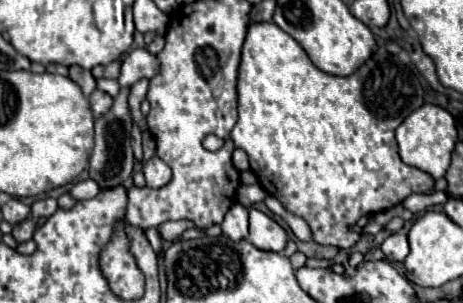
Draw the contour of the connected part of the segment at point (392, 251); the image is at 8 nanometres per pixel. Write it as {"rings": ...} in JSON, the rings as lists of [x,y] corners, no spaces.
{"rings":[[[392,233],[384,239],[382,251],[388,261],[404,261],[408,255],[408,237],[404,233]]]}

